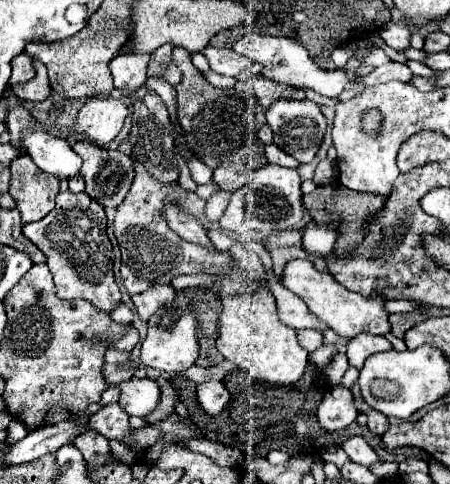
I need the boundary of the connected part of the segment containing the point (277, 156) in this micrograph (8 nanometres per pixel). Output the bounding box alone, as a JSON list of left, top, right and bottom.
[265,144,301,168]

